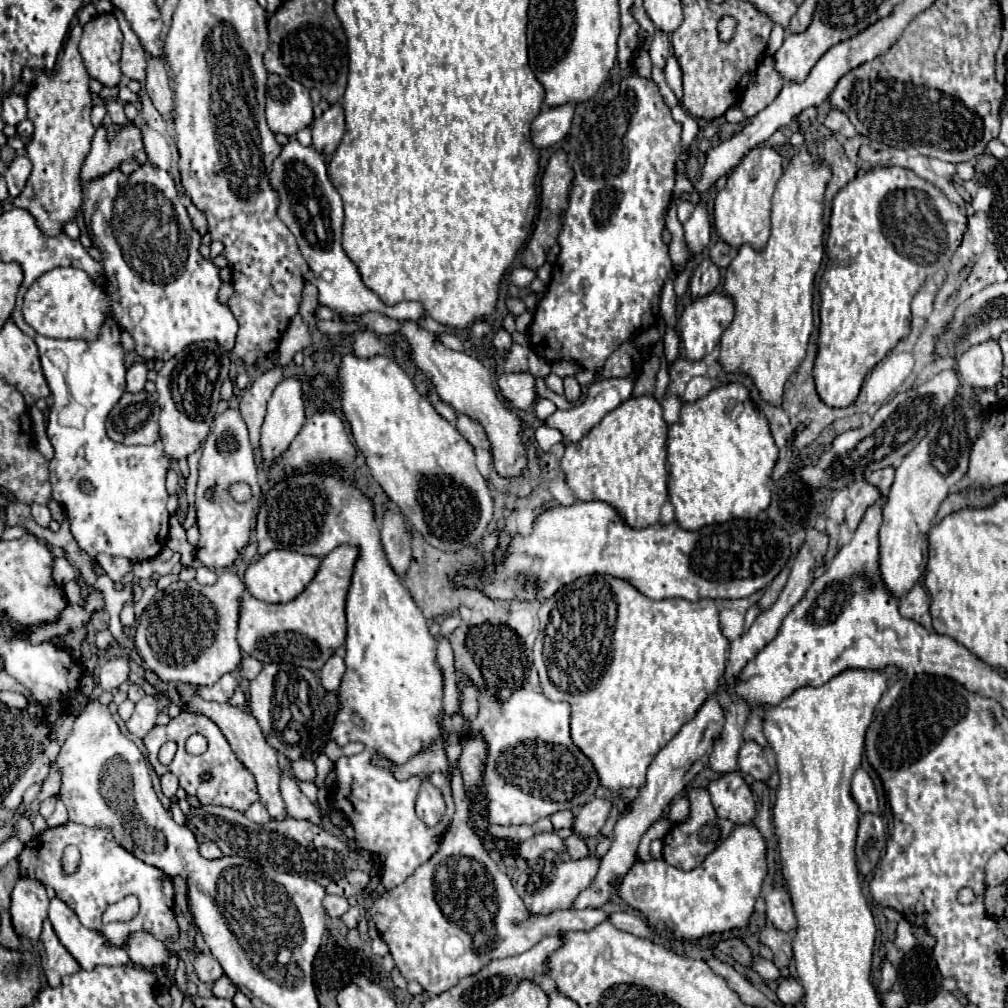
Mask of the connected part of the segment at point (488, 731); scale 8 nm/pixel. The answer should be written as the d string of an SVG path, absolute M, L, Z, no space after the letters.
M474 685L474 687L478 689L478 701L480 701L478 715L476 715L474 719L466 719L462 713L454 713L454 715L450 717L450 715L446 715L446 713L442 711L442 713L440 713L440 729L442 729L442 737L440 737L440 739L432 741L428 747L424 747L422 751L418 751L412 759L408 759L408 763L394 765L394 763L390 763L388 759L384 759L382 755L374 755L374 757L372 757L372 765L390 769L390 771L396 775L396 779L400 779L400 781L406 781L406 779L410 779L410 777L420 777L422 783L426 783L426 781L430 779L432 773L446 773L446 771L448 771L448 755L446 755L446 747L452 745L452 743L456 743L456 741L460 741L460 739L462 739L462 733L468 733L468 735L472 735L472 737L484 739L486 745L488 745L488 757L486 757L486 763L484 763L484 769L482 769L482 771L484 771L484 775L482 775L482 795L486 797L484 819L486 819L488 823L492 823L492 825L532 825L532 823L536 823L536 821L540 821L540 819L544 819L544 817L550 817L550 815L556 813L556 811L582 807L584 803L588 803L588 801L592 799L594 791L600 787L600 781L598 781L598 775L596 775L596 771L594 771L590 759L588 759L588 757L572 743L572 739L570 739L570 705L568 705L568 703L564 703L564 701L562 701L562 703L554 703L554 701L550 701L548 697L544 697L544 693L532 691L532 689L518 689L518 691L514 691L506 701L500 701L500 699L498 699L498 687L490 687L490 685L486 685L486 689L480 689L478 685Z

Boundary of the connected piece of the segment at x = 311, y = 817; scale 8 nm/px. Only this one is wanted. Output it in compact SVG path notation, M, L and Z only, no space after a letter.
M282 775L282 785L280 785L280 791L282 791L282 797L284 797L284 803L286 803L286 809L288 809L288 815L294 817L294 819L304 819L304 821L310 821L314 825L320 825L320 811L314 803L310 803L302 791L298 789L296 781L290 779L288 775Z

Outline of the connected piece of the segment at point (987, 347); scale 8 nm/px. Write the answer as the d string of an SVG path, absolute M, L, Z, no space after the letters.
M986 341L970 347L958 359L958 375L966 385L976 389L994 389L1002 379L1002 351L998 341Z

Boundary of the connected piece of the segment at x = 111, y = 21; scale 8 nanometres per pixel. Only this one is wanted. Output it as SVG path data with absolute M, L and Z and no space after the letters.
M98 13L84 25L80 41L80 55L90 79L100 81L104 87L116 87L122 81L120 71L122 31L112 13Z

